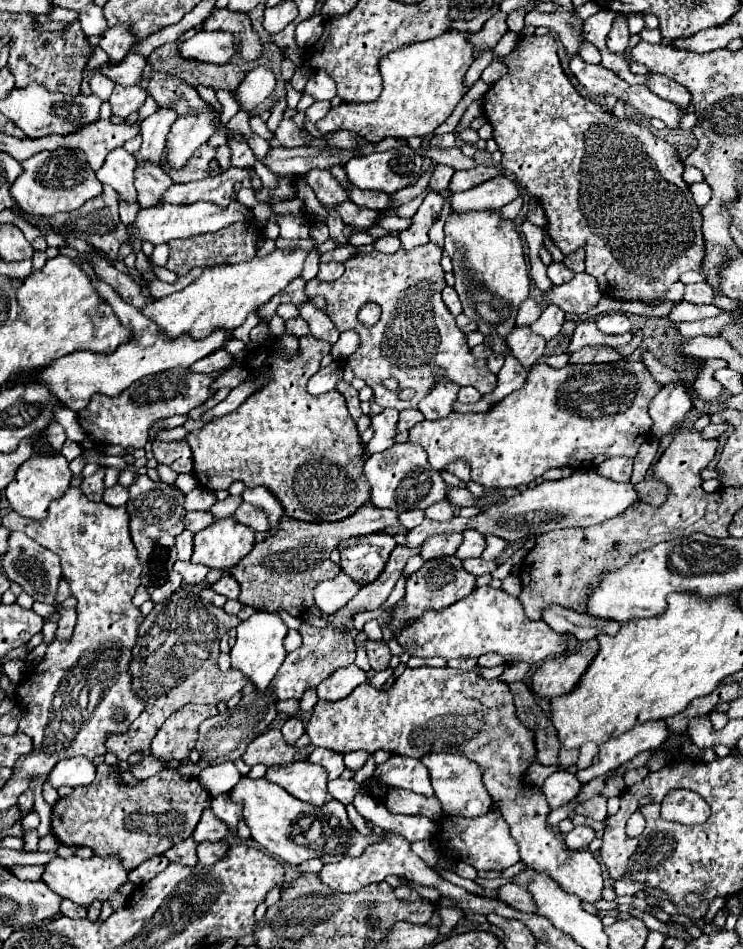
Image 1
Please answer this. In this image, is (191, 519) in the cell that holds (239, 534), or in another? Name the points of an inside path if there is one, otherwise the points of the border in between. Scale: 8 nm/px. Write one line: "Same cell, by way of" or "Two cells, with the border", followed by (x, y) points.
Two cells, with the border (194, 534), (198, 533), (199, 531), (202, 531), (203, 529), (205, 529), (205, 527), (209, 527), (210, 524), (215, 523), (216, 519)

